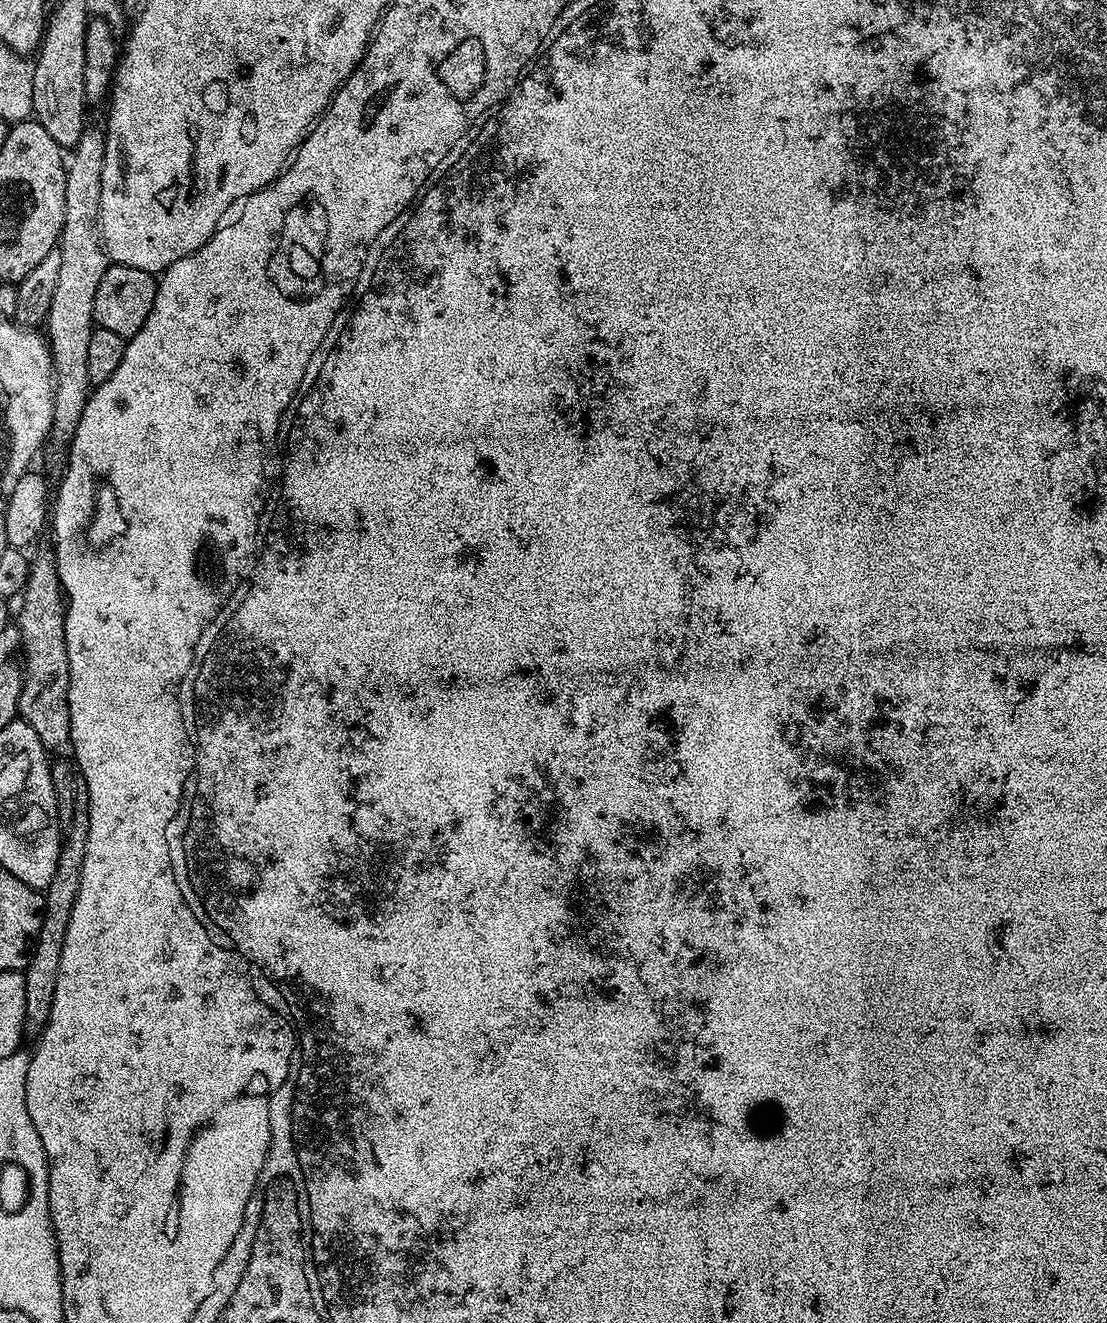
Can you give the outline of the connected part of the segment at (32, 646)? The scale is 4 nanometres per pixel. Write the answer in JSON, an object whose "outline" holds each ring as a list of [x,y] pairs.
{"outline":[[[51,551],[31,557],[28,565],[28,581],[20,604],[20,644],[24,647],[22,667],[22,694],[18,694],[18,716],[34,729],[34,734],[47,748],[56,754],[59,748],[70,744],[70,666],[66,654],[64,613],[66,597],[60,587],[60,575],[56,569],[56,557]]]}

